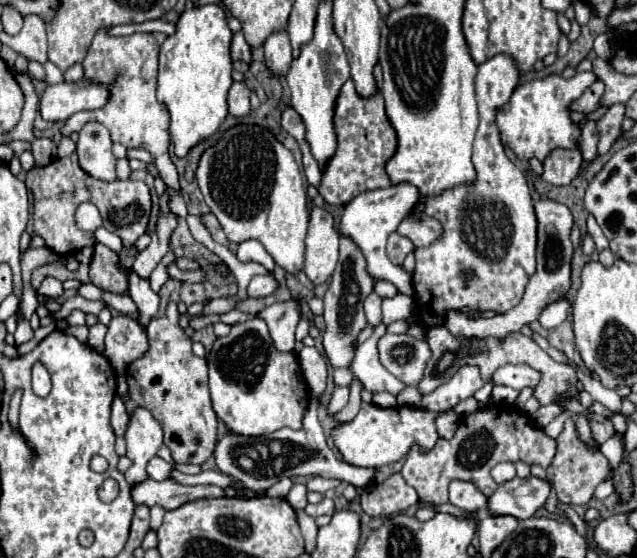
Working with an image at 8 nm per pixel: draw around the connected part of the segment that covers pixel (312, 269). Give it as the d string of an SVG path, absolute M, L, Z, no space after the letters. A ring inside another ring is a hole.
M314 205L306 235L304 271L312 283L324 283L338 263L338 229L332 213Z

